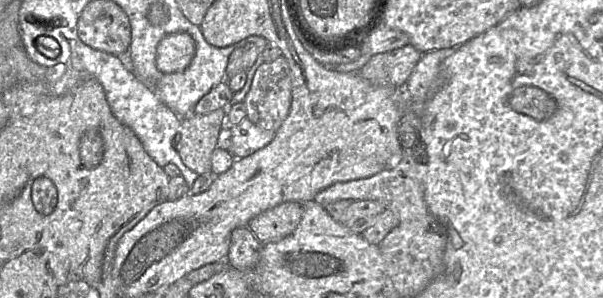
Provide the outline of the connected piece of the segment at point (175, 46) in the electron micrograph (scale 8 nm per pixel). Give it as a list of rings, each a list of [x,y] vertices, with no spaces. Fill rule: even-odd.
[[[185,32],[165,36],[157,46],[156,67],[165,74],[184,71],[192,62],[196,43]]]

